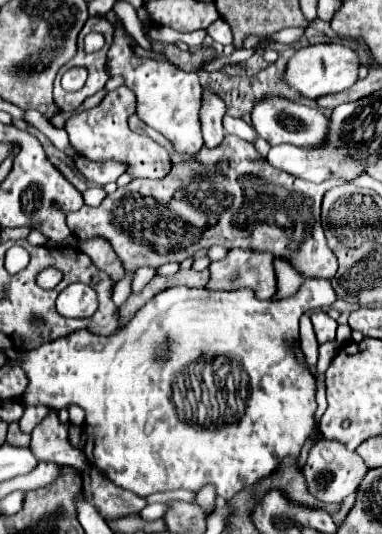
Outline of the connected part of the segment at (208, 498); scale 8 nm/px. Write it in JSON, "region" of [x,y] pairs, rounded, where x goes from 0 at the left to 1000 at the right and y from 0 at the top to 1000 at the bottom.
{"region":[[[531,912],[531,919],[516,923],[516,942],[537,953],[537,961],[552,961],[558,942],[563,942],[563,916],[558,912]]]}

